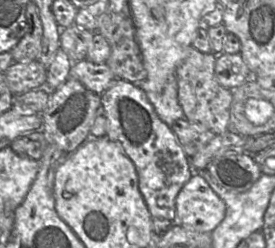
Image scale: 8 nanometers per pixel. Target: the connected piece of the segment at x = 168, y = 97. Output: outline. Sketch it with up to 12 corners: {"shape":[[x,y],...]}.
{"shape":[[176,75],[161,92],[137,84],[160,119],[171,127],[185,113],[178,101]]}

